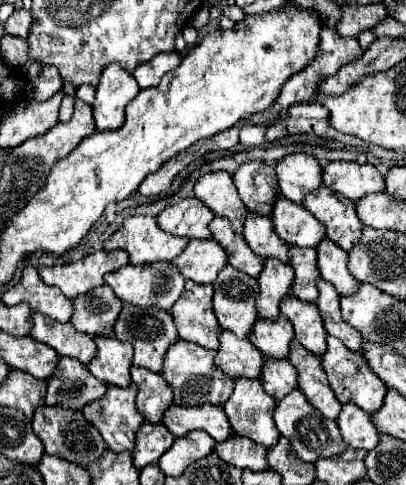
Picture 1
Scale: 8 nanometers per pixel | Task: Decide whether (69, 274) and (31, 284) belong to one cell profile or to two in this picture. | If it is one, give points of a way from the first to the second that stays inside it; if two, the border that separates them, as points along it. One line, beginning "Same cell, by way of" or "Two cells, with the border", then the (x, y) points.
Two cells, with the border (37, 268), (39, 277), (41, 278), (41, 281), (43, 281), (43, 283), (61, 289), (63, 295), (71, 300)

